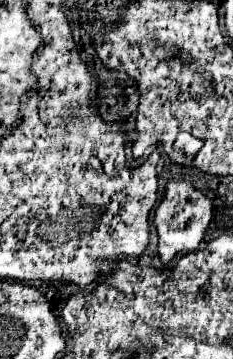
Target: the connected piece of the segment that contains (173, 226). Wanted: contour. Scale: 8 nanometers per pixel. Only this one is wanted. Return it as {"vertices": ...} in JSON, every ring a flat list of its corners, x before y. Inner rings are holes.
{"vertices":[[169,180,153,218,153,224,159,234,159,258,163,260,163,264,169,264,173,256,179,252,197,250,211,222,211,216,213,216,213,202,205,194,201,194,191,182]]}

